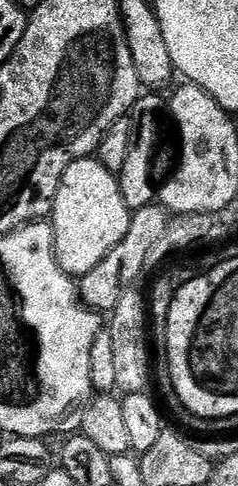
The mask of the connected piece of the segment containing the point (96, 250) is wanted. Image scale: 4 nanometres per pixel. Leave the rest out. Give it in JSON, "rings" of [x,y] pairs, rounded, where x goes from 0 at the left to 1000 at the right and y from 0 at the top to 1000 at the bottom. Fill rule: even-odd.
{"rings":[[[412,325],[303,331],[303,340],[269,348],[269,364],[252,364],[218,436],[227,527],[252,553],[303,570],[387,562],[387,553],[403,553],[403,545],[521,496],[550,440],[538,422],[521,422],[496,362],[454,356]]]}

